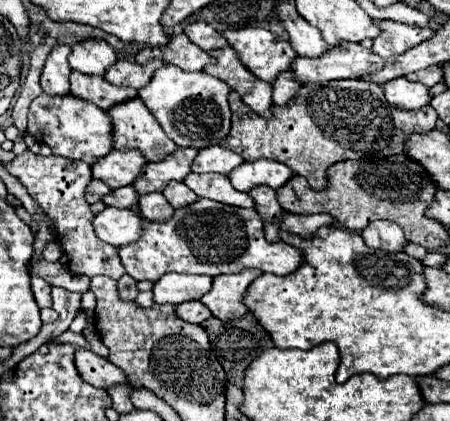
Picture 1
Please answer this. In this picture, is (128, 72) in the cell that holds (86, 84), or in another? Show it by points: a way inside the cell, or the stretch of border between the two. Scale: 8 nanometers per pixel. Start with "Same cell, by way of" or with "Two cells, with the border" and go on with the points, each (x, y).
Two cells, with the border (103, 76), (107, 81), (109, 81), (109, 83), (112, 83), (117, 87), (132, 87), (133, 89), (138, 90)

